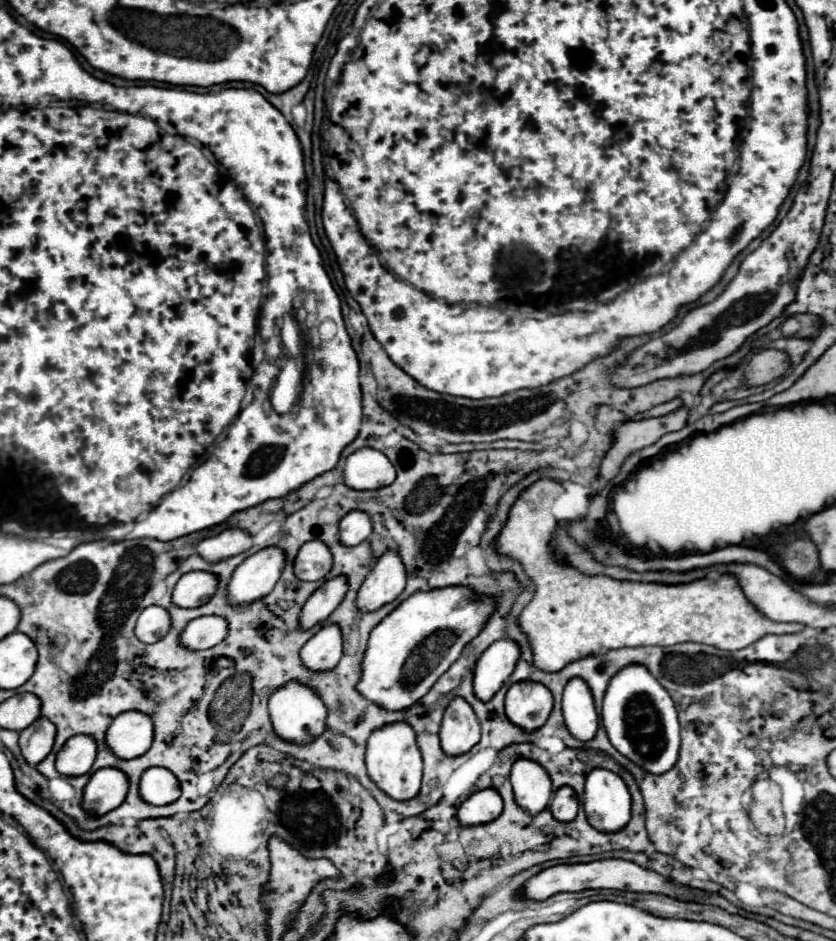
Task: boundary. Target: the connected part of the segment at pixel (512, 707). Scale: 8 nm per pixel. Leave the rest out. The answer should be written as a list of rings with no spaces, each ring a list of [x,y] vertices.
[[[520,681],[506,693],[506,715],[514,725],[532,731],[546,723],[552,713],[552,693],[544,683]]]

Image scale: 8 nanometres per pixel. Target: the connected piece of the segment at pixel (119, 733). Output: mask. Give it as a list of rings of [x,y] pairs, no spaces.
[[[142,711],[120,713],[106,731],[106,743],[122,759],[144,755],[152,747],[152,741],[154,741],[152,717]]]

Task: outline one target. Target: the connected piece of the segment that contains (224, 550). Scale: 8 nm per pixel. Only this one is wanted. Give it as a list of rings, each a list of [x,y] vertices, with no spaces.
[[[230,527],[214,537],[200,541],[196,551],[206,561],[220,561],[220,559],[238,555],[238,553],[250,549],[252,545],[254,545],[254,541],[252,541],[250,533],[246,533],[244,529],[238,529],[238,527]]]

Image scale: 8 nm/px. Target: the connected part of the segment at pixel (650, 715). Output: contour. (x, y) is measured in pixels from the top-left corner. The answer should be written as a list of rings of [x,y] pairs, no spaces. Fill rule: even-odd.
[[[626,665],[610,679],[602,705],[602,723],[610,743],[642,769],[664,773],[674,767],[680,749],[680,725],[674,701],[644,665]]]

